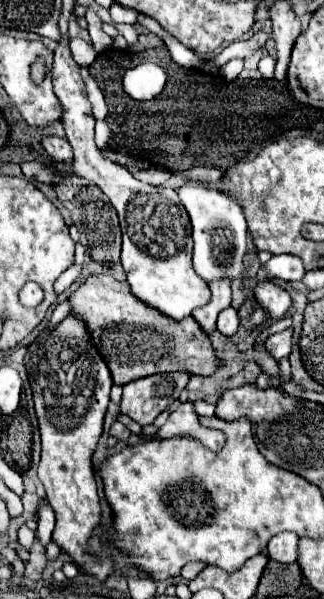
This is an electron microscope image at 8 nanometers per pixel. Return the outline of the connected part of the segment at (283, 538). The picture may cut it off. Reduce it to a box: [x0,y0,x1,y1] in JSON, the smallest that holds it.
[268,532,298,564]

